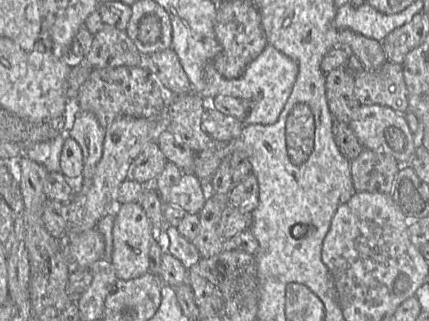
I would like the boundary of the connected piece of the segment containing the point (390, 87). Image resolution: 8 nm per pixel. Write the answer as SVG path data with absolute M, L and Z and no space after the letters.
M387 60L376 70L364 70L354 80L354 93L361 105L387 106L400 114L408 112L402 65Z

